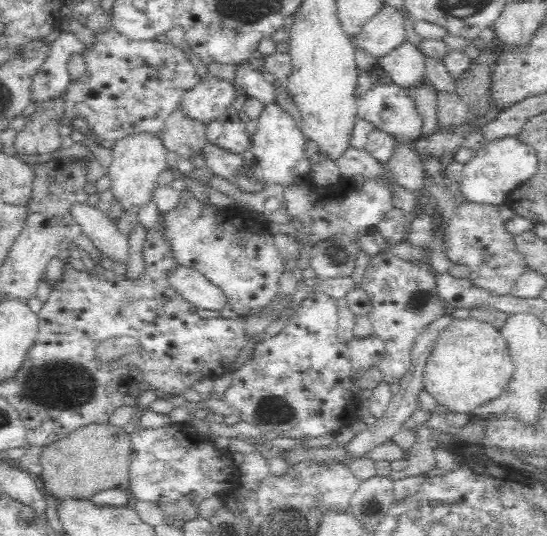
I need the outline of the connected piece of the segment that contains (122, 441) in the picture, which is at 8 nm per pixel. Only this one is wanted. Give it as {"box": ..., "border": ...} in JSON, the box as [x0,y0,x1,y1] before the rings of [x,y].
{"box":[39,422,132,499],"border":[[[110,422],[89,424],[76,428],[57,441],[42,448],[39,462],[43,468],[41,477],[50,494],[57,499],[62,497],[87,497],[92,499],[96,493],[110,488],[128,488],[128,476],[132,468],[132,435]]]}

